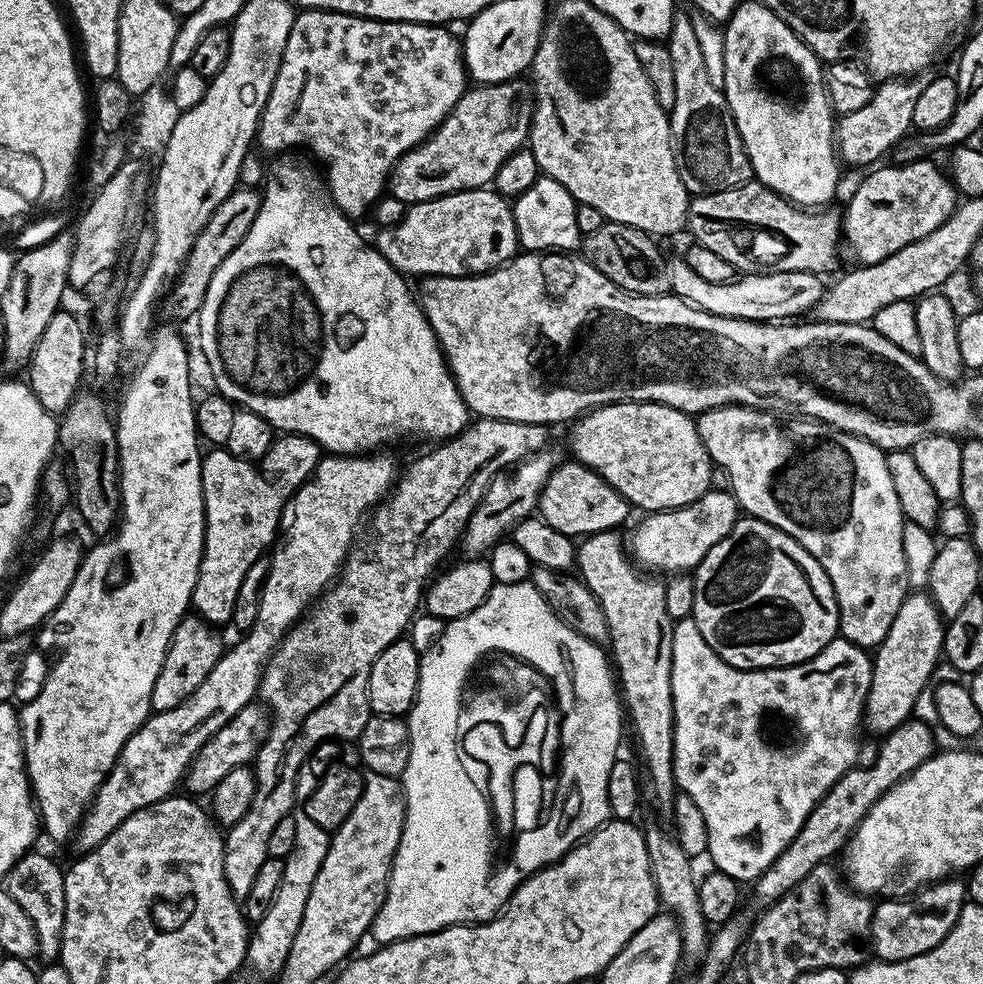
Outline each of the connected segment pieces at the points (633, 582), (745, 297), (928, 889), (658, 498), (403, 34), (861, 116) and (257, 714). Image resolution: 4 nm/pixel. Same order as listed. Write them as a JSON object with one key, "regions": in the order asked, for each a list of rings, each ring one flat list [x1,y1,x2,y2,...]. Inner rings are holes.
{"regions":[[[613,530,583,537,576,550,576,568,579,578,593,592,594,598,601,604,602,614,605,615,606,626,609,628,610,647,612,646,610,660,615,668,614,676,622,693,622,704,626,709,627,719,628,716,632,719,632,732,636,735,637,746,640,747,639,763,642,765,643,775,648,775,646,788,652,791,654,799,661,800,664,806,668,806,671,805,672,797,678,791,674,778,674,710,672,709,672,625,674,621,666,610,665,581,652,574,639,576,636,573,637,565,630,559,625,541,624,544,620,541,620,534,619,531]],[[676,258,676,261,673,259,669,263,669,272,673,295,682,297,708,313,760,323,799,317,796,315,816,307,826,291,825,285,822,286,823,279,817,273,806,271,768,270,766,274,748,272,729,283,710,283,694,273,682,258]],[[945,878,937,880,935,884,927,885,918,893,920,904,911,904,908,898,884,898,872,909,872,938,870,941,871,951,877,961,885,964,902,962,906,958,918,958,918,954,926,954,954,930,954,922,958,922,958,914,962,914,966,903,966,884,960,878]],[[647,402,603,404,601,408,585,412,571,428,568,444,572,447,571,455,574,459,606,478,606,482,610,482,610,486,614,486,614,490,618,490,618,494,622,494,622,498,628,501,633,509,645,508,643,511,651,514,667,512,670,508,685,508,702,498,713,487,712,460,704,449,695,419,682,410]],[[309,8,307,10,297,11,296,21,293,22,292,29,290,30,290,38,286,38,286,50,282,54,282,62,278,66,278,74,274,78,274,86,270,90,270,98,266,102,266,106,260,115,260,127,256,129,256,140,258,144,261,144,261,146,268,151,268,154,284,154,289,150,300,150,296,148,309,148,314,155,320,156,321,162,324,163,325,169,323,168,323,171,326,173,326,187,328,191,331,192,334,203,340,207,340,211,349,218,357,218,356,216,362,215,364,211,365,215,365,213,375,205,376,201,385,195,386,181,393,166,395,166,410,149,417,148,426,137,432,134,435,128,440,126,440,123,450,114,450,110,454,110,458,98,462,98,462,94,469,87,470,77,464,66,464,50,461,41,458,39,457,33,455,36,454,33,447,32,448,30,447,27,439,24,411,24,405,20,368,20,365,16,351,16,350,14,342,14,341,12,324,12,320,8]],[[922,71,907,78,881,81,873,89,872,98,865,106,839,117,835,140,838,143,841,161,845,165,866,166,901,143,907,137,906,132,911,131,914,105,930,80,931,75]],[[253,702,238,710,238,714,234,714,234,718,230,718,230,722,226,722,226,726,222,726,222,730,213,734,198,750,182,781,183,787,188,787,187,791,193,797,200,798,203,792,211,793,232,770,251,765,268,736,269,723,270,713,263,703]]]}

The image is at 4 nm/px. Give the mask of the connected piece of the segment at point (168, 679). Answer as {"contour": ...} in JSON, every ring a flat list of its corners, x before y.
{"contour":[[195,614,185,615,184,619,180,621,172,635,172,643,168,646,166,658,162,662,162,670,154,682,152,712,174,710,174,706,186,702,186,698,190,698,190,694,194,694,194,690,198,690,198,686,202,686,206,674,210,674,210,670,214,670,214,666,222,655,220,636,216,632,219,631,213,625]]}

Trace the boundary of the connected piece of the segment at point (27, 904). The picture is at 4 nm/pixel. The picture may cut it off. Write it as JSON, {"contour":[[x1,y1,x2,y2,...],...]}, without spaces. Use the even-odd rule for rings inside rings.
{"contour":[[30,850,8,872,6,890,26,910,30,922,34,922,34,930,38,934,38,956,44,962,56,962,60,958,62,946,62,926,66,914,66,898,64,897,65,869,59,868,44,852]]}

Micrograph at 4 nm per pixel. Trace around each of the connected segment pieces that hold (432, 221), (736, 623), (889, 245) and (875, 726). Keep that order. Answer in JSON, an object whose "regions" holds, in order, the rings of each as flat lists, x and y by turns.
{"regions":[[[488,186,446,194,442,198,411,205,400,221,381,227,379,231,374,239,375,248,380,251,382,258,386,258,386,262,390,262,390,266,408,278,479,276,482,272,493,272,496,268,504,267,520,248,512,217,512,204]],[[751,518,737,519,735,526,702,558,692,576,694,610,691,620,702,630,702,638,735,668,789,668,814,658,840,630,840,607,826,570,800,545,772,524]],[[925,158,893,163,893,168,872,172,852,192,848,209,842,212,842,236,846,248,861,265,882,262,902,246,926,238,958,207,958,193,949,173]],[[909,591,902,606,898,606,898,614,894,614,894,623,891,624,890,630,886,630,886,638,875,649,868,697,864,699,863,727,868,727,872,732,887,734,913,715,918,696,929,687,933,672,942,660,945,627,946,621,936,609,936,604,927,591]]]}

